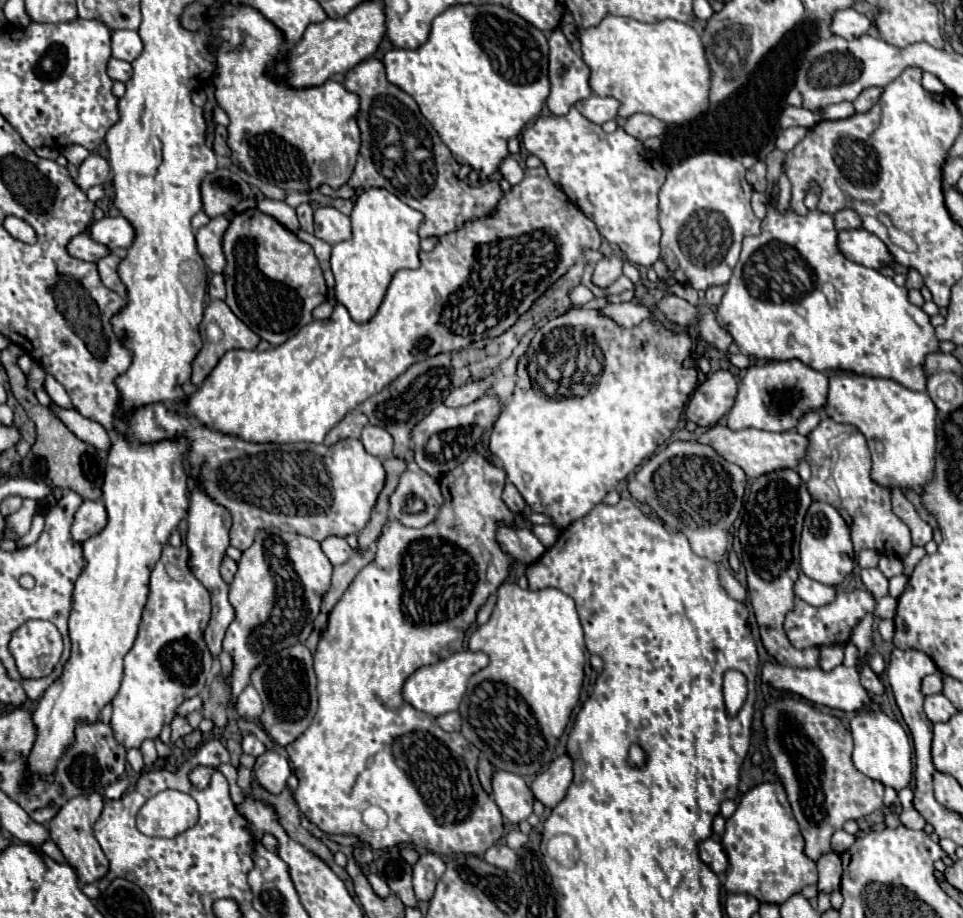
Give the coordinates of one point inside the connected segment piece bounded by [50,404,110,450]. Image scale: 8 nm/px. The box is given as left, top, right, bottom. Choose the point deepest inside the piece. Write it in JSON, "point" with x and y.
{"point":[88,430]}

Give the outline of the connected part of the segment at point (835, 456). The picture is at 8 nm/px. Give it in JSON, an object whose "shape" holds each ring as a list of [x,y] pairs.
{"shape":[[[822,411],[820,423],[808,434],[806,460],[812,468],[808,492],[814,500],[830,502],[840,512],[850,526],[856,552],[872,548],[880,554],[896,554],[900,558],[908,556],[912,550],[910,530],[892,512],[890,488],[884,488],[870,478],[870,454],[862,432],[850,424],[830,422],[826,412]]]}

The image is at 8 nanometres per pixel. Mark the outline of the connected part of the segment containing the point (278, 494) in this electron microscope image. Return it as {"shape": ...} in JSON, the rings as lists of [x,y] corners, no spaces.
{"shape":[[[150,404],[134,412],[126,422],[126,436],[130,442],[150,444],[164,438],[186,436],[190,440],[190,450],[186,454],[186,462],[190,466],[190,476],[200,478],[206,492],[222,506],[232,512],[232,532],[230,544],[238,550],[246,550],[256,532],[262,528],[278,528],[282,532],[296,532],[302,536],[310,536],[314,540],[324,540],[326,536],[348,536],[358,534],[366,522],[370,520],[370,512],[374,502],[384,486],[384,468],[382,460],[370,456],[364,450],[360,440],[340,440],[334,446],[324,444],[258,444],[246,442],[242,438],[228,438],[222,432],[208,428],[194,428],[190,422],[170,404]]]}

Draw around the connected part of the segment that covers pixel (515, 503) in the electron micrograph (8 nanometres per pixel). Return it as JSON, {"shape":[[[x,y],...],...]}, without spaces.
{"shape":[[[506,482],[504,486],[504,492],[502,492],[502,500],[506,502],[506,506],[516,512],[516,514],[522,514],[526,510],[526,504],[524,504],[524,498],[520,496],[520,492],[516,492],[516,486],[512,482]]]}

